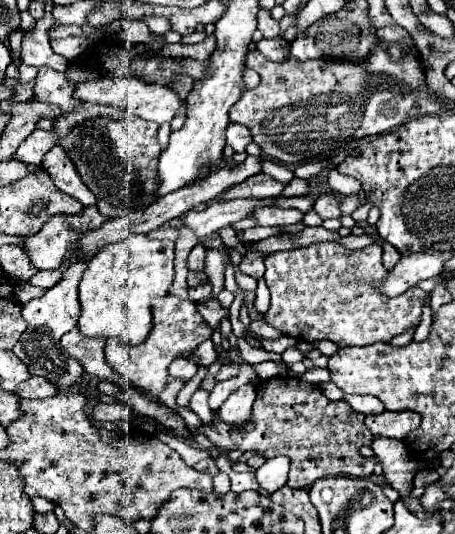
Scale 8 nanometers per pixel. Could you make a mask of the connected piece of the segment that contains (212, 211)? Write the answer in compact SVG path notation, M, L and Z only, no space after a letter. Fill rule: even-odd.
M250 198L246 200L228 200L228 202L218 202L214 200L206 210L196 212L190 210L184 214L184 226L190 226L196 230L196 234L202 238L210 232L216 232L224 226L230 226L242 218L250 216L250 210L256 210L258 206L272 206L276 198L270 198L268 202L254 202Z

